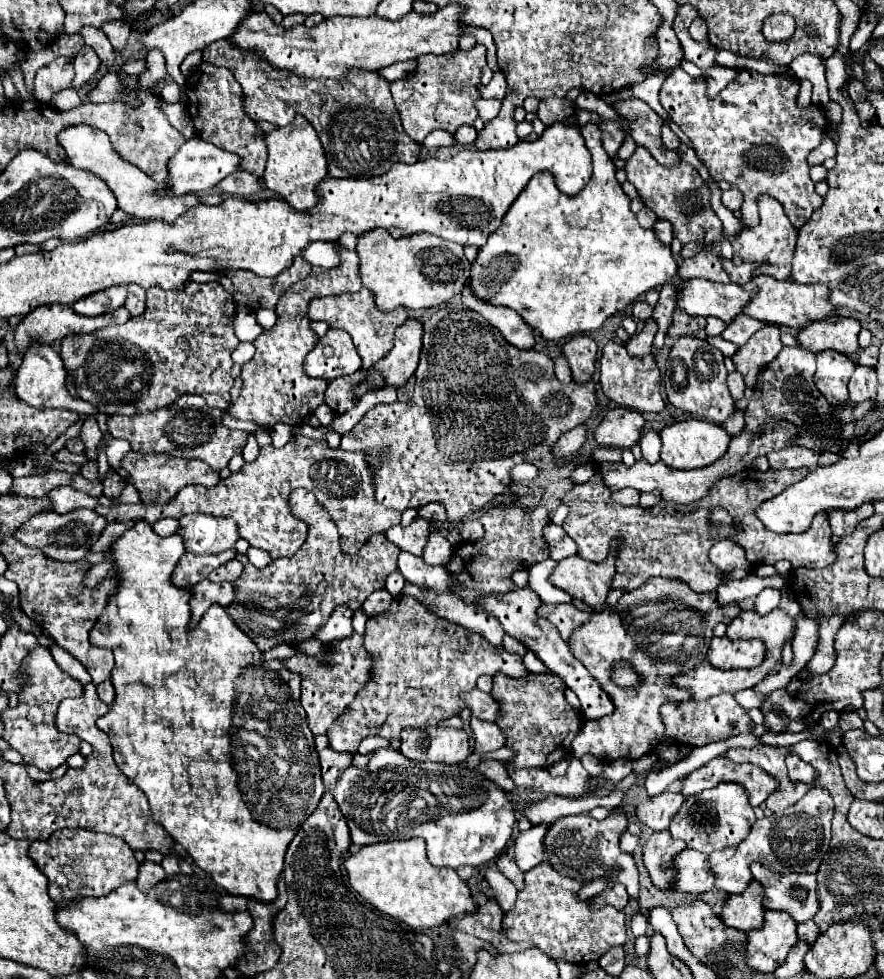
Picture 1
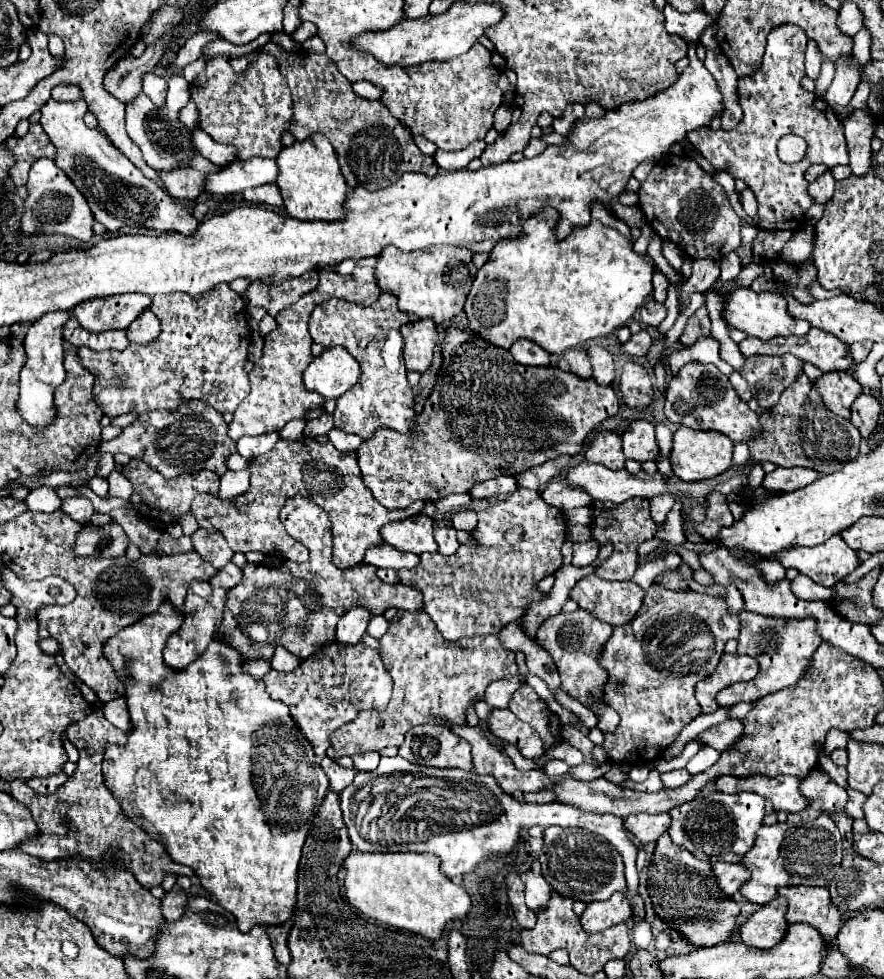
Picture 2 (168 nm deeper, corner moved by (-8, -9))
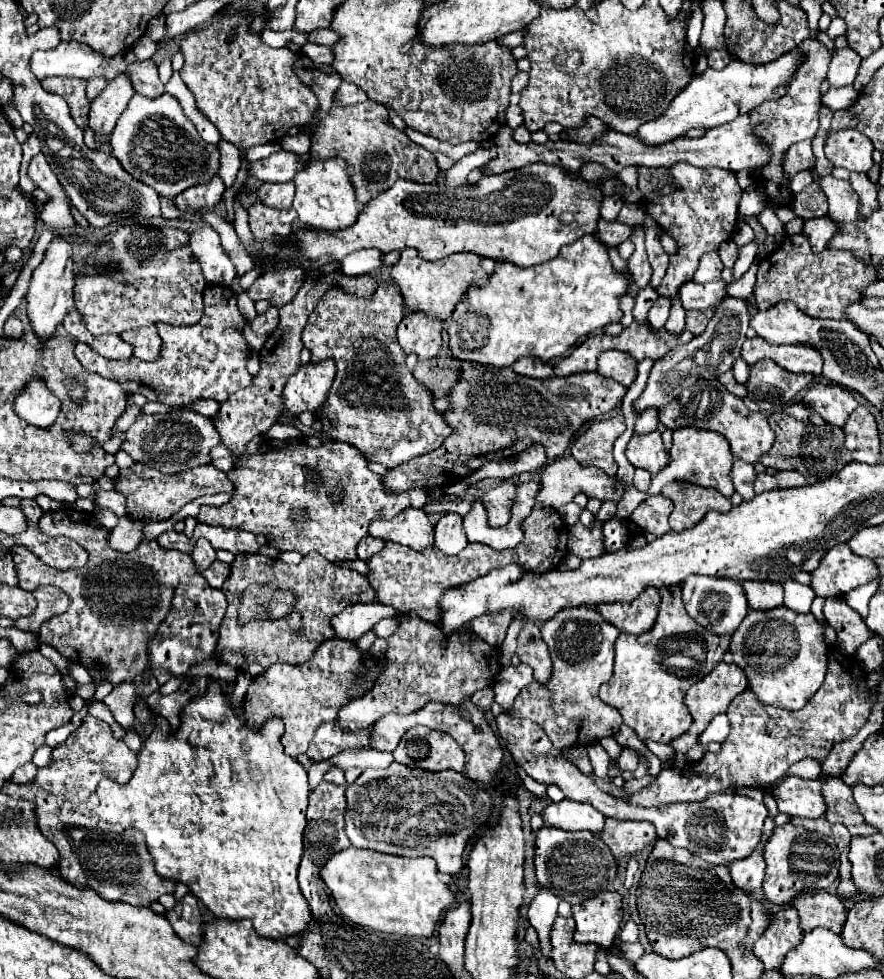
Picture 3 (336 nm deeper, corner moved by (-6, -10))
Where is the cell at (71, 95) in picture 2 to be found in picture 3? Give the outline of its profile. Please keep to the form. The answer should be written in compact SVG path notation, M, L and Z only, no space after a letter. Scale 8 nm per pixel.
M45 77L41 81L41 87L45 91L61 95L69 105L71 117L75 119L75 123L79 127L87 127L89 99L87 99L87 93L85 93L85 87L87 87L85 79L77 79L77 77Z

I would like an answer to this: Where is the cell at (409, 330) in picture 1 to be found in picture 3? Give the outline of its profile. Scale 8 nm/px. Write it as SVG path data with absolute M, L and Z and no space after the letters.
M407 313L397 329L399 345L419 359L433 359L441 349L443 321L425 313Z

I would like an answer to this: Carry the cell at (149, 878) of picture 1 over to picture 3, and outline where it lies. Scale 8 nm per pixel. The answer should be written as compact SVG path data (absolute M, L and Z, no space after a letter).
M187 893L171 911L167 911L167 921L175 929L177 937L181 937L185 943L199 947L203 937L203 931L201 931L203 919L201 919L199 903L193 895Z

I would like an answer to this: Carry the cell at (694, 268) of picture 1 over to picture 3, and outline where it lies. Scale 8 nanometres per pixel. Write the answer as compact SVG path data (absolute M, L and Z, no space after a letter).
M599 219L599 223L597 223L597 237L599 237L601 243L605 243L605 245L609 245L609 247L617 247L617 245L623 243L629 235L631 235L631 227L621 225L619 221L607 223L607 221Z

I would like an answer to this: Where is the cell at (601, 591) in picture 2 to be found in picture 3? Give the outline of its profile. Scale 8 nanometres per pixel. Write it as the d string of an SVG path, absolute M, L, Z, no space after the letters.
M647 589L647 593L641 593L631 603L607 603L597 605L597 609L599 613L603 613L607 621L611 621L623 633L641 635L655 625L659 603L661 603L659 591Z

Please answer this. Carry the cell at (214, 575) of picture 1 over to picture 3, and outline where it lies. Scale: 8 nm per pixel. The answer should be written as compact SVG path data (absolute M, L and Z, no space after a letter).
M213 561L213 565L203 571L203 577L207 579L207 583L211 587L219 589L225 583L225 579L229 577L229 565L223 563L223 561Z

